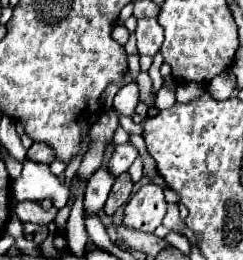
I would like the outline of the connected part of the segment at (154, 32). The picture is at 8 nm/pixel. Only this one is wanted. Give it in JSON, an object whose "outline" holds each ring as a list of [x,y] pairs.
{"outline":[[[140,19],[138,27],[136,27],[138,53],[140,55],[156,55],[164,41],[162,33],[164,33],[164,29],[160,27],[160,23],[156,19]]]}

